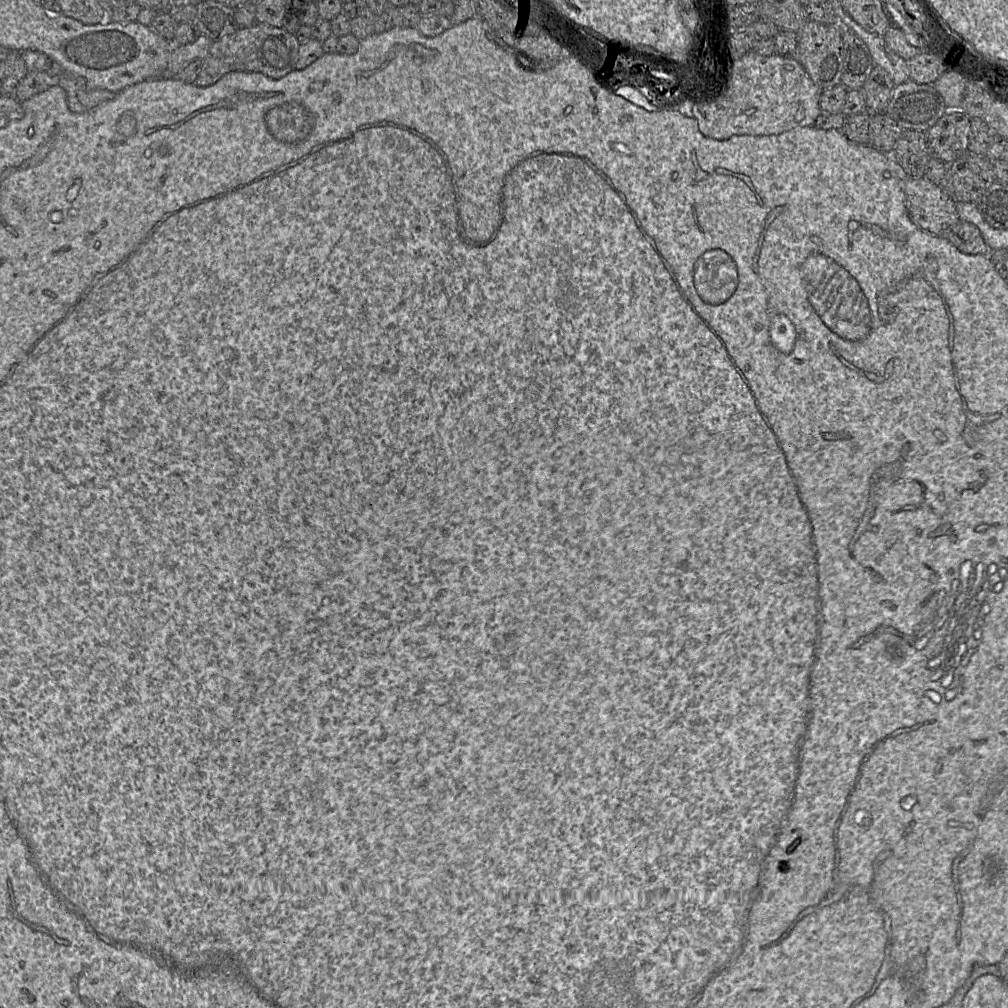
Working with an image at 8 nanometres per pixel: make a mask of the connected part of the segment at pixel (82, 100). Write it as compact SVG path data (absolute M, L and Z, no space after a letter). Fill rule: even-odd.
M63 72L57 83L64 89L69 109L74 113L84 113L105 101L113 99L117 93L105 89L91 89L85 78Z

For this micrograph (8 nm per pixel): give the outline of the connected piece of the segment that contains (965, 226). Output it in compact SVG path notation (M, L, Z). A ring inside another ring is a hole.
M959 221L947 228L943 234L961 252L967 254L989 254L990 249L978 227L967 221Z

